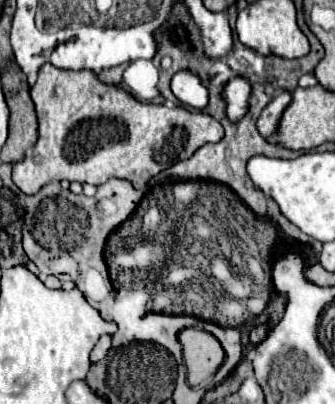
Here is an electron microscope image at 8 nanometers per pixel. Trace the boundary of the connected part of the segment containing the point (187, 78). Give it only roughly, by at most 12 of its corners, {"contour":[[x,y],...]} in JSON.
{"contour":[[190,69],[174,75],[172,93],[198,111],[208,107],[208,87]]}

